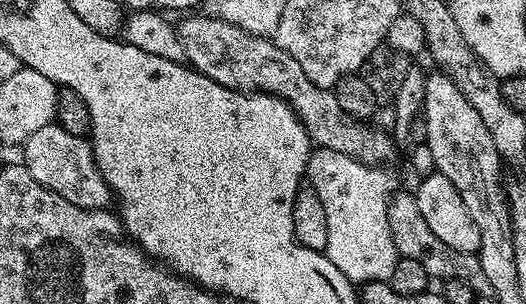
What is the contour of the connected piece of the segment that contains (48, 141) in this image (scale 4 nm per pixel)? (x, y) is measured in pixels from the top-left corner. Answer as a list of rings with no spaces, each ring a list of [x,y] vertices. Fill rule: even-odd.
[[[57,123],[48,127],[40,127],[40,131],[28,135],[28,139],[20,146],[21,160],[26,170],[48,191],[68,199],[68,203],[76,203],[81,209],[110,209],[112,194],[104,175],[100,175],[100,167],[94,158],[94,146],[84,137],[71,135]]]

